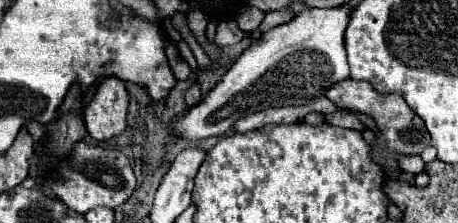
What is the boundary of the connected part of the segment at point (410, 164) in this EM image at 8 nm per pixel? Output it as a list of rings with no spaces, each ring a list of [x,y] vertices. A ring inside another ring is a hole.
[[[399,155],[398,161],[403,171],[413,174],[418,174],[424,171],[426,165],[420,155]]]

